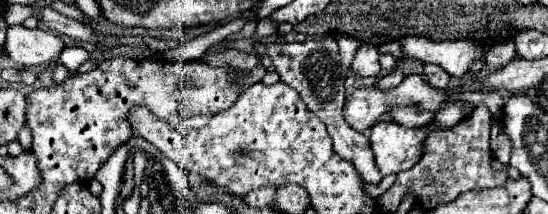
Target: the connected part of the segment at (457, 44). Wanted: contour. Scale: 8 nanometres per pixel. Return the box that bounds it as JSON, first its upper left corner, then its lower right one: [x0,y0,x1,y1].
[400,36,484,78]

